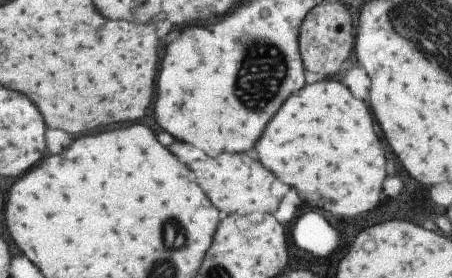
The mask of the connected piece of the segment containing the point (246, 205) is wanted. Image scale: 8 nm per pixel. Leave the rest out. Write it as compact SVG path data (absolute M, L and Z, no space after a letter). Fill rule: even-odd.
M175 141L171 145L171 151L181 161L187 161L187 165L191 165L191 169L197 173L199 185L207 189L207 195L211 197L211 201L215 201L215 207L225 211L222 219L235 213L253 215L259 211L275 215L275 212L279 211L283 197L291 189L289 185L279 181L279 177L276 178L274 173L267 171L259 161L255 161L249 153L221 153L219 157L207 157L197 147L183 141Z

